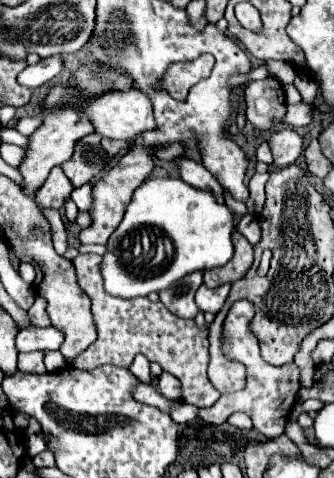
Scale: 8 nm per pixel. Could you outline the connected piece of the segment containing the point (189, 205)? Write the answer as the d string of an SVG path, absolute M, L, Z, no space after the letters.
M149 178L141 184L129 202L121 224L107 240L107 252L99 266L105 292L117 298L137 298L151 292L161 292L195 270L209 270L223 266L233 256L231 232L235 230L235 216L225 204L217 204L213 194L197 190L177 178Z

